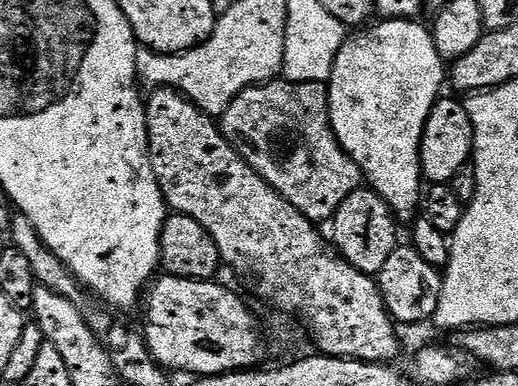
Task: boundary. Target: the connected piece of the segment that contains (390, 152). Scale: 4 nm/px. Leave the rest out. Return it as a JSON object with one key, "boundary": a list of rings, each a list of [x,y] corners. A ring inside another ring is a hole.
{"boundary":[[[382,19],[374,23],[378,25],[371,24],[355,32],[358,33],[355,37],[354,34],[347,36],[336,55],[328,82],[330,126],[334,129],[334,137],[362,169],[365,184],[382,196],[395,218],[402,223],[415,220],[424,197],[420,143],[428,115],[443,92],[442,81],[444,85],[444,62],[434,42],[434,34],[418,23],[414,19]]]}

